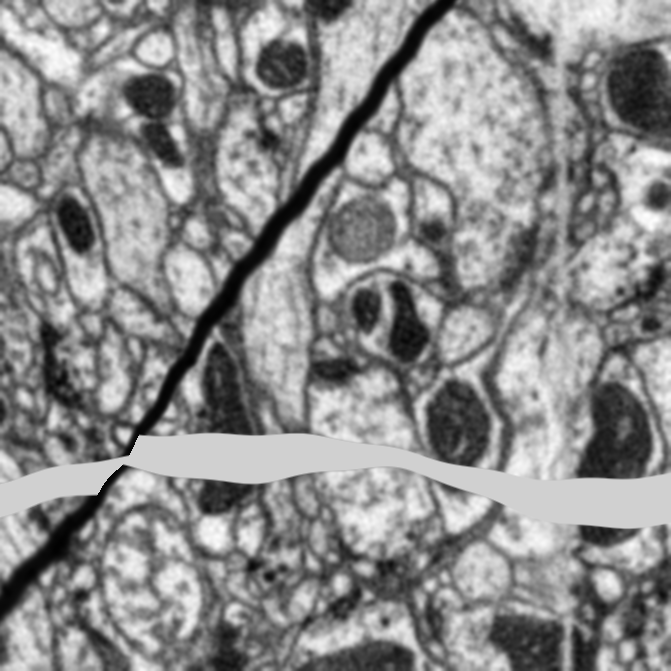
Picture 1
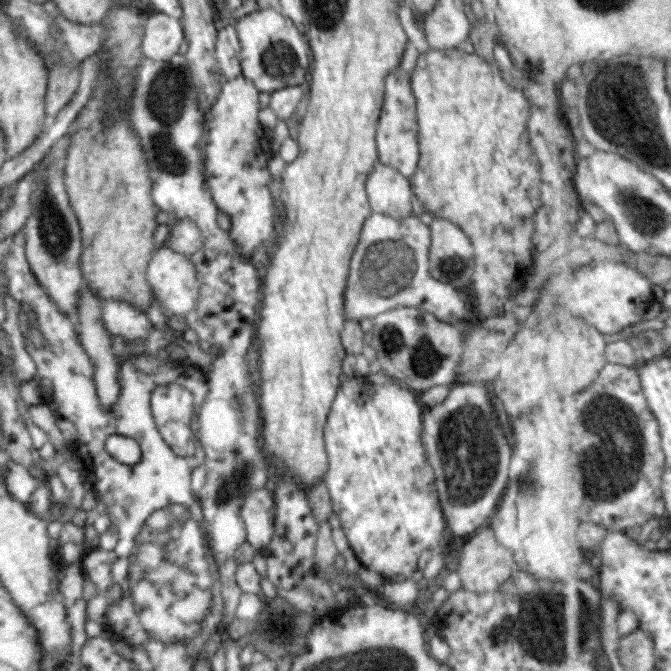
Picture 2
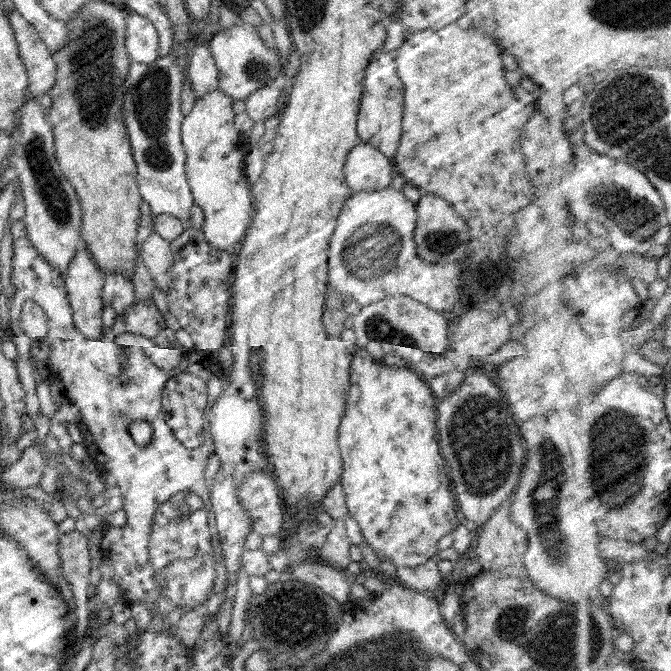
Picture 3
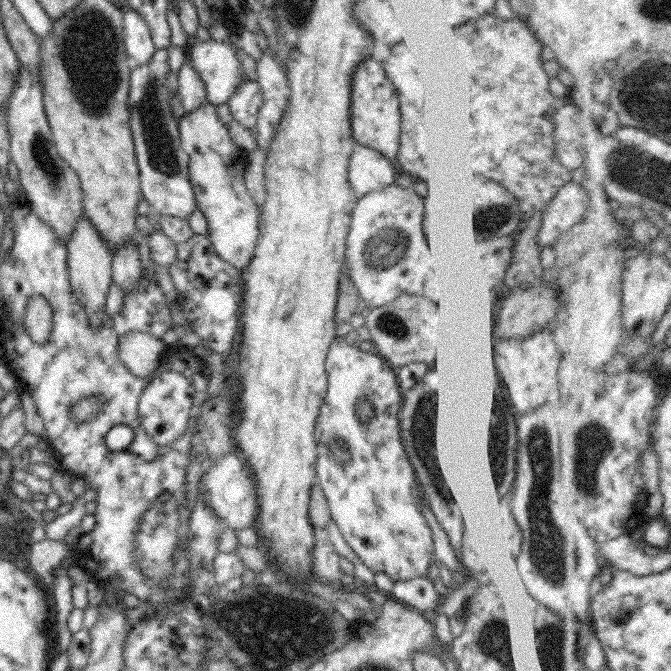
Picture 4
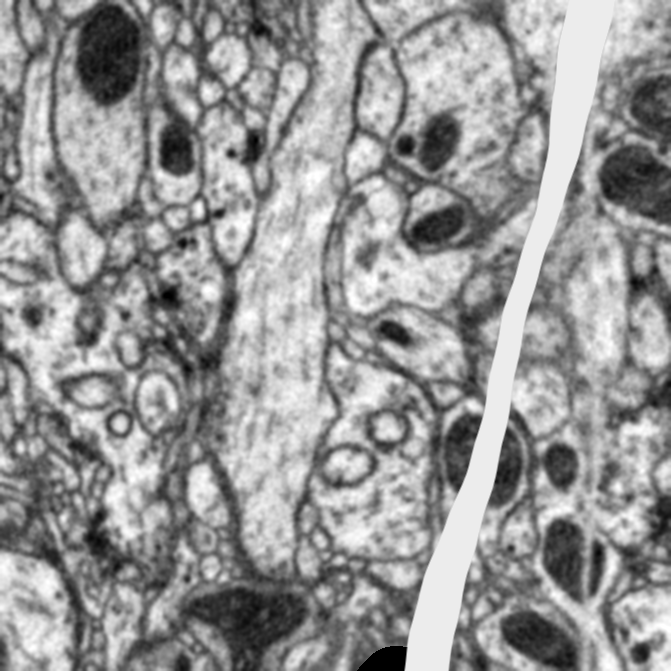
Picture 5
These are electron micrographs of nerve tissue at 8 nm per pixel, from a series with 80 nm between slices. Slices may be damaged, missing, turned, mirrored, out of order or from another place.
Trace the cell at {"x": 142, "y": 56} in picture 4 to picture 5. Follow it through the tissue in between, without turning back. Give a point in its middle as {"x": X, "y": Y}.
{"x": 164, "y": 19}

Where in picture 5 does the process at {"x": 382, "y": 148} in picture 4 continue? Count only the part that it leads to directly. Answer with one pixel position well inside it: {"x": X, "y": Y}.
{"x": 381, "y": 98}

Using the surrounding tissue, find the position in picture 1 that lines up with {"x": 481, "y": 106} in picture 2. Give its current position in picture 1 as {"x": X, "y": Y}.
{"x": 475, "y": 55}

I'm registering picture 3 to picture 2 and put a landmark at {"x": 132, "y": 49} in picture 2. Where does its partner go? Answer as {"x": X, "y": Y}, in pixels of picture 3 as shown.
{"x": 106, "y": 52}

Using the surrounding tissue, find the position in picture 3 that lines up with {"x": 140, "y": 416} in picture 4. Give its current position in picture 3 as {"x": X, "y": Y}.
{"x": 165, "y": 409}

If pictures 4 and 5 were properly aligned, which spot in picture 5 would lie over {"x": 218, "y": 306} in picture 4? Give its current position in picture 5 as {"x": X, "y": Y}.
{"x": 207, "y": 302}

